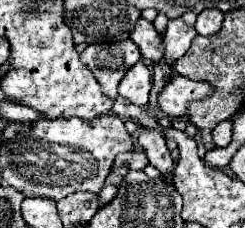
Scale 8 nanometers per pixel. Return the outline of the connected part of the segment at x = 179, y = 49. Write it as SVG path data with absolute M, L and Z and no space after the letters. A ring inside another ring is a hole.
M170 19L168 21L168 29L164 33L164 43L166 43L164 61L170 65L178 57L182 57L190 49L192 39L196 35L198 35L196 29L192 25L184 23L184 19Z

